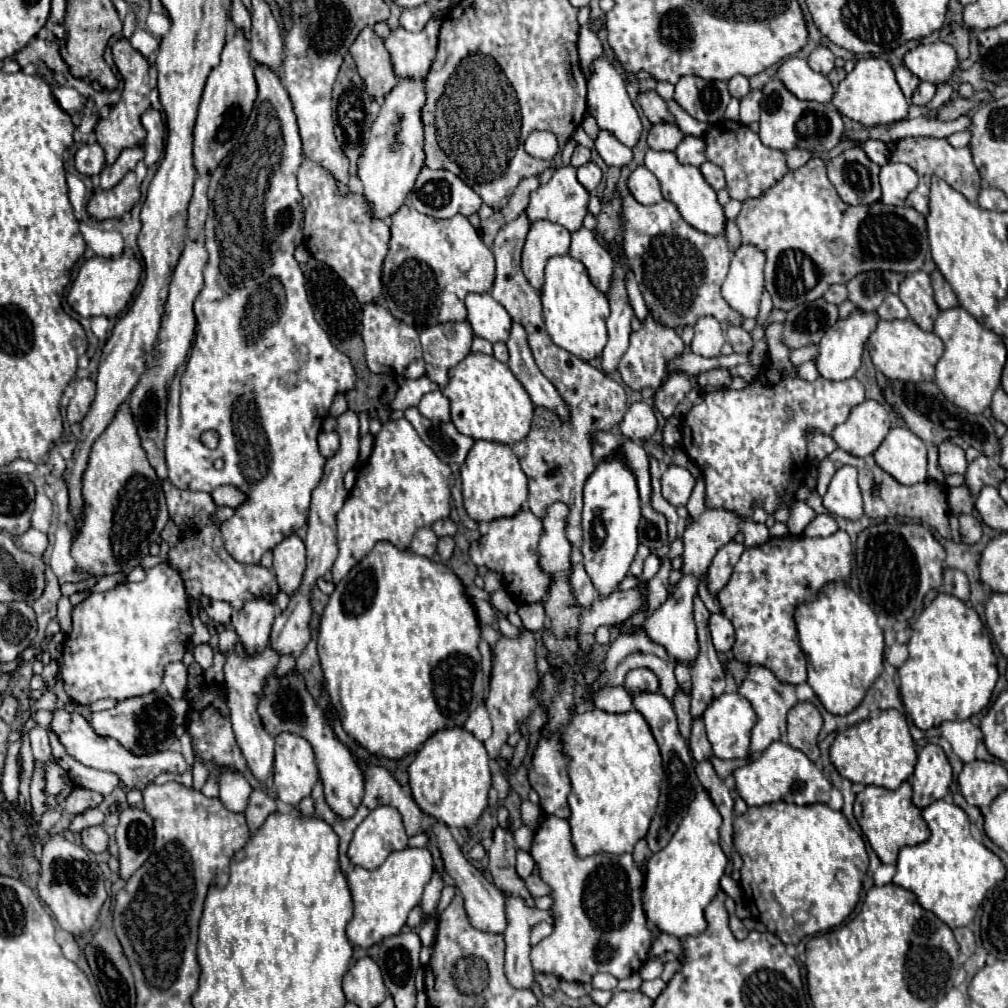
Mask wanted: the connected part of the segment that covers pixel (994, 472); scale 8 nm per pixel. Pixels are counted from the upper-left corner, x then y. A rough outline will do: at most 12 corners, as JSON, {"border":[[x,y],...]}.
{"border":[[994,457],[968,463],[964,479],[972,497],[996,487],[1006,471]]}

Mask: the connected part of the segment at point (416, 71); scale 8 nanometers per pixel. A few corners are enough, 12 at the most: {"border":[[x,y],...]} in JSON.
{"border":[[442,17],[384,39],[398,77],[424,79]]}

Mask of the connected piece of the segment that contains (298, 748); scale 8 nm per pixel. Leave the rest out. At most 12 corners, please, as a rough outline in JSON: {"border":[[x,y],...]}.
{"border":[[276,735],[278,799],[298,805],[312,793],[318,767],[300,735]]}

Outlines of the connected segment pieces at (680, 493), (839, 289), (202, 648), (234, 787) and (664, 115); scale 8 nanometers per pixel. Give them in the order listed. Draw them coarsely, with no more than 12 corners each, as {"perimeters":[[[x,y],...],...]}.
{"perimeters":[[[670,463],[662,475],[662,495],[686,505],[696,479]],[[832,285],[824,299],[834,305],[842,305],[848,299],[844,285]],[[198,645],[194,659],[204,671],[212,667],[212,647]],[[240,773],[220,775],[220,799],[230,811],[244,813],[252,793]],[[656,91],[638,93],[638,105],[650,123],[674,123]]]}

